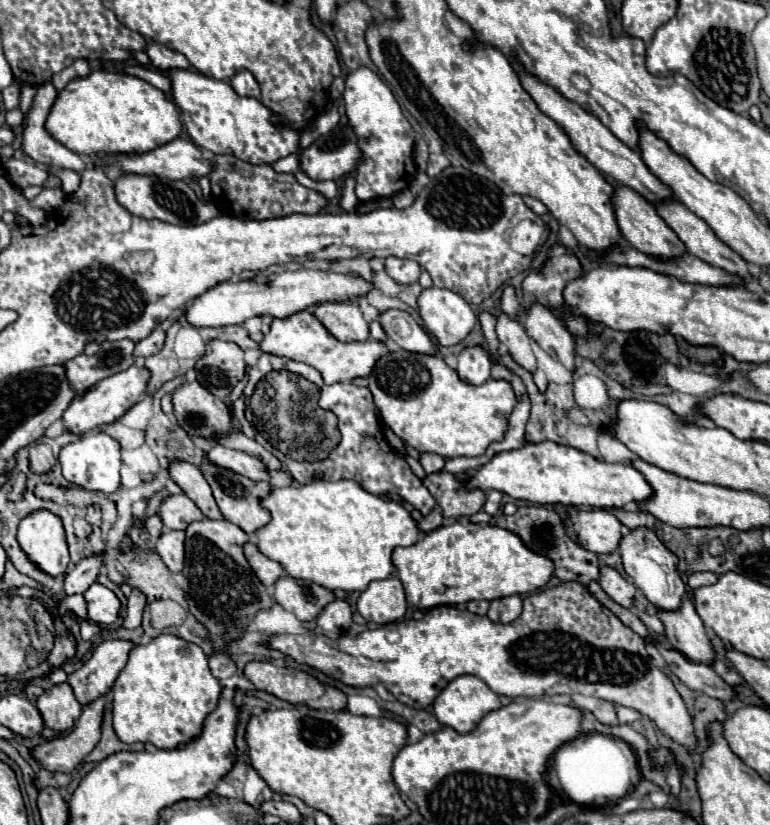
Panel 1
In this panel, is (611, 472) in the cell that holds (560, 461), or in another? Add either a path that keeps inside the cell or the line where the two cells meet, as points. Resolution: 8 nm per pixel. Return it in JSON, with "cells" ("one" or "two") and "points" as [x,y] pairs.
{"cells":"one","points":[[564,460],[576,467]]}

